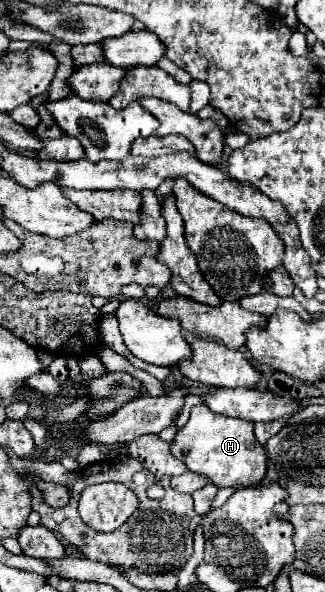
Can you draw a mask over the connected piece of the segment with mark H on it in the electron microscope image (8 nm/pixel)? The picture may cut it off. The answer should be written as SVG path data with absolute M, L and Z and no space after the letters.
M201 403L191 409L189 421L175 435L171 453L185 461L191 471L205 475L215 487L253 487L259 485L267 473L267 453L253 435L253 423L223 417Z

